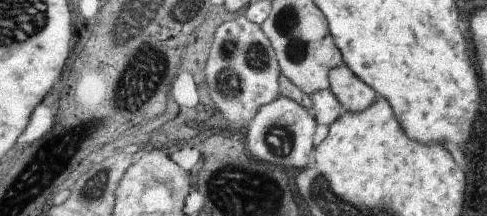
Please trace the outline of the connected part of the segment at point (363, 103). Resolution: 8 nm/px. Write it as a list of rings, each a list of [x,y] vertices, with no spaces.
[[[346,63],[331,71],[331,89],[347,111],[367,111],[378,99],[374,87],[358,75]]]

